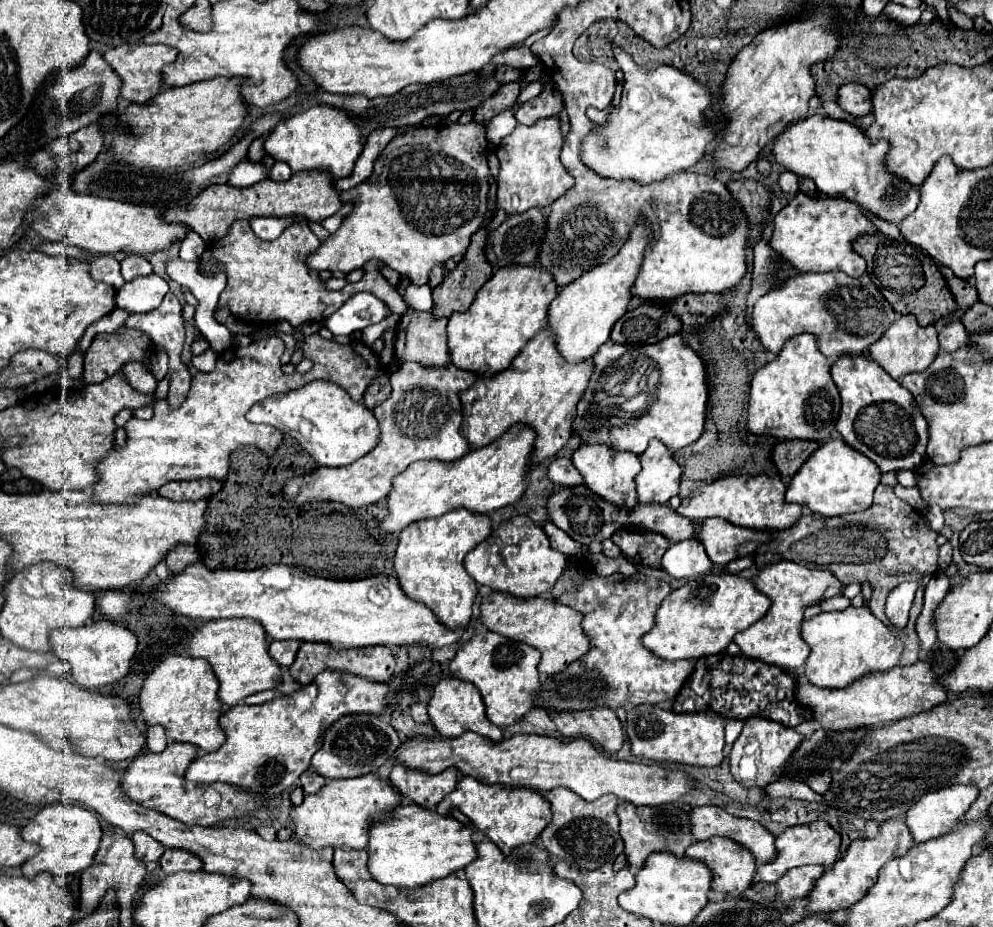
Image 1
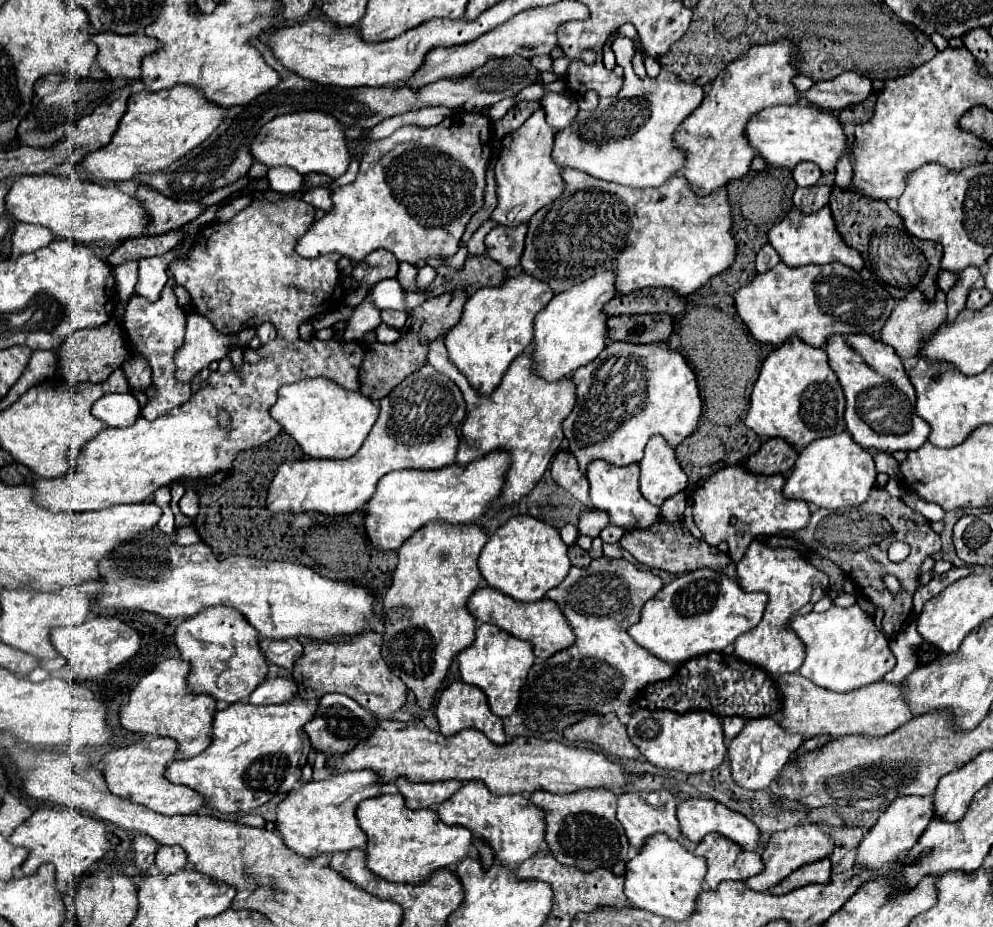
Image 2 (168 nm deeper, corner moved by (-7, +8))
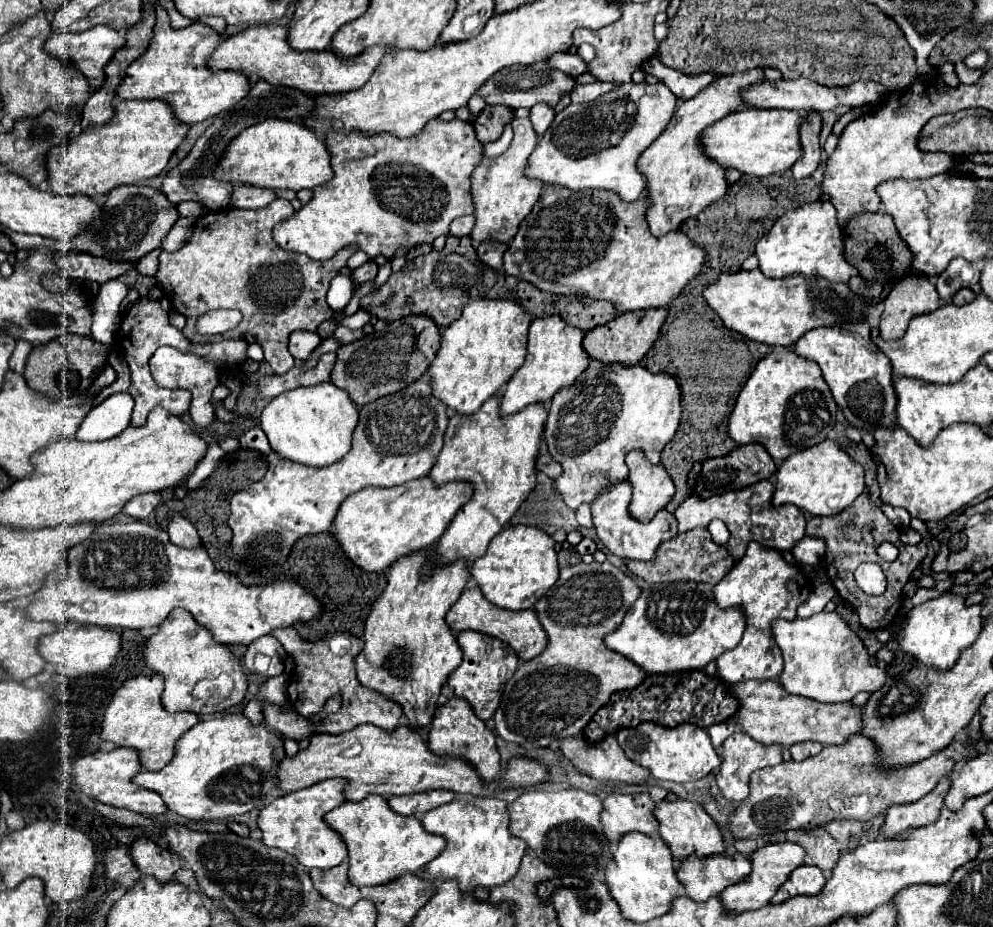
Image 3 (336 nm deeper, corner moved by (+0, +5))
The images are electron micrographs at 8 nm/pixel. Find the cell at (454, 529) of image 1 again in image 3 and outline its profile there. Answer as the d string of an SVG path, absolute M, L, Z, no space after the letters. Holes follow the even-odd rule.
M431 547L417 549L391 563L387 587L367 617L365 647L357 657L357 677L365 687L397 701L415 727L431 723L441 685L463 661L463 649L451 633L445 615L463 593L467 581L469 567L465 559L441 565ZM425 565L429 567L429 577L423 579L421 569Z

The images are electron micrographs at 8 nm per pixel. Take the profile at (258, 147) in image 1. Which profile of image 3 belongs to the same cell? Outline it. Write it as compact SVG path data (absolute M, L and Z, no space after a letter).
M185 201L177 206L177 210L179 211L179 218L193 216L198 219L203 214L206 214L206 210L198 202L194 201Z

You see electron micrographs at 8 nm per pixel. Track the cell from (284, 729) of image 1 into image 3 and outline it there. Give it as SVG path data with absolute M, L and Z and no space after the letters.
M217 713L213 719L201 719L191 727L181 741L177 743L177 757L161 771L141 771L135 777L135 783L159 793L167 807L177 815L195 821L215 821L227 819L241 813L249 813L251 807L257 807L277 789L277 749L283 749L283 737L275 729L269 729L267 723L253 725L243 713Z

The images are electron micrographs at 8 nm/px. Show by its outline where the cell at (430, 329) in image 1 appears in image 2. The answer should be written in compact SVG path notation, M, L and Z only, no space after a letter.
M442 336L428 344L428 364L432 364L440 374L454 380L466 400L466 418L460 426L462 436L456 464L470 464L494 450L504 450L510 454L510 470L506 472L502 492L496 502L492 502L484 512L484 516L494 516L524 498L544 476L552 456L556 454L564 438L562 420L572 412L576 402L574 384L570 378L562 378L560 382L544 382L542 378L532 374L530 356L522 354L510 364L500 386L490 396L480 396L468 384L466 376L460 374L460 370L448 360Z

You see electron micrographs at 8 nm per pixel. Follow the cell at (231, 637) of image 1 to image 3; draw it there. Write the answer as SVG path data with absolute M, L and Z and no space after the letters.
M175 609L161 623L159 631L147 639L145 661L153 671L165 677L161 701L171 713L193 711L205 715L226 711L239 705L247 693L247 671L241 659L229 645L217 643L207 627L197 625L187 609Z

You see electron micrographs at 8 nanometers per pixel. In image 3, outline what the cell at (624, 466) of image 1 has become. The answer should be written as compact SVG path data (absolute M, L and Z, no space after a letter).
M619 481L607 493L601 493L599 497L595 497L595 501L591 501L593 525L595 525L595 531L597 531L597 537L605 543L605 547L613 555L617 555L621 559L649 561L649 559L655 557L657 545L661 541L667 541L669 537L677 535L677 521L675 521L673 513L661 509L651 519L651 523L643 523L629 513L629 501L631 501L631 483L629 481Z

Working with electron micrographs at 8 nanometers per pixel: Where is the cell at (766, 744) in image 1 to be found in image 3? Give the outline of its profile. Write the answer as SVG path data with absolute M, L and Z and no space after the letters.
M737 729L723 743L723 755L721 755L723 761L721 761L721 769L717 773L717 785L719 785L721 793L729 801L745 801L749 797L749 777L751 777L751 773L757 771L757 769L769 767L769 765L777 765L781 761L781 753L783 753L781 745L763 745L763 743L757 743L745 731Z

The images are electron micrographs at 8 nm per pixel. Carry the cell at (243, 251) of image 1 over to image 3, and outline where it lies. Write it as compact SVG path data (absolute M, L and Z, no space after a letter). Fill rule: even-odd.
M275 199L263 209L227 209L213 211L195 221L191 239L175 253L163 251L159 255L159 269L155 273L165 295L173 307L187 317L183 335L189 341L203 341L195 331L197 319L213 309L239 309L243 321L235 327L235 339L253 333L265 351L265 361L273 373L287 373L295 359L287 351L289 333L295 329L315 331L319 323L333 317L325 297L329 281L345 267L355 249L341 249L329 261L315 261L301 253L283 251L273 241L273 227L289 217L295 209L287 199ZM263 287L263 299L261 299Z

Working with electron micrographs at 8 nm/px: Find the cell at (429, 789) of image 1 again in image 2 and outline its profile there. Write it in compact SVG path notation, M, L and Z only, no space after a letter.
M398 778L396 782L398 792L404 796L408 808L436 808L444 800L448 800L454 792L462 788L462 782L448 780L448 782L408 782L406 778Z

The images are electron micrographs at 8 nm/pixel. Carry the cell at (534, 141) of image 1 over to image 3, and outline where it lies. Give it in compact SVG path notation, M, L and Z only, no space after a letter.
M515 119L511 123L513 127L513 141L505 153L501 153L495 159L483 159L481 165L473 171L473 181L471 181L471 193L475 201L475 227L471 231L471 239L475 241L499 241L499 243L511 243L515 237L519 223L531 213L533 205L537 203L543 181L531 179L525 175L529 155L539 143L537 133L533 131L531 119Z

